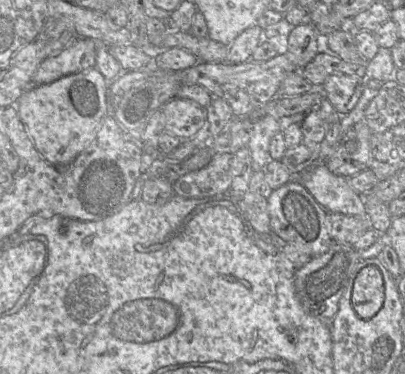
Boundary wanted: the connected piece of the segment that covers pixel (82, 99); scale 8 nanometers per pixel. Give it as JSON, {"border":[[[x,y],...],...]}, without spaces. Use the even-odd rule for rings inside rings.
{"border":[[[92,67],[51,83],[31,86],[16,102],[21,121],[46,162],[61,168],[72,162],[95,138],[109,111],[109,82]]]}

